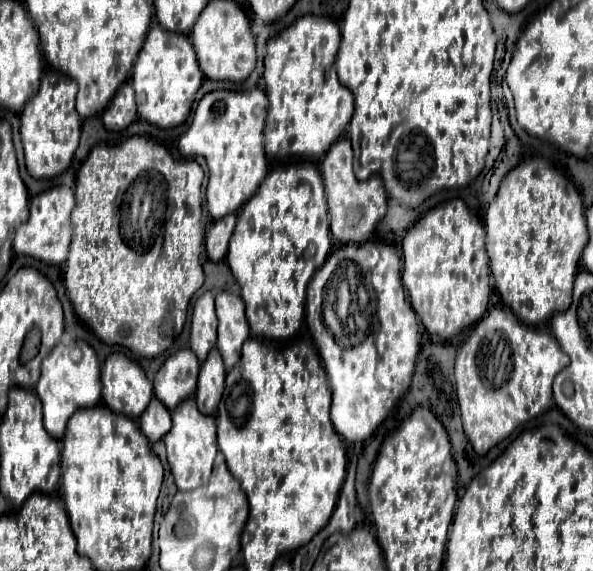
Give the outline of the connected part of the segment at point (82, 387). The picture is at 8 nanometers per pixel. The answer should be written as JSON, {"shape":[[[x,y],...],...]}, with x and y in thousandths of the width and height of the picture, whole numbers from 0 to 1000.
{"shape":[[[99,601],[86,622],[69,639],[69,664],[59,678],[69,706],[73,706],[73,730],[76,730],[76,751],[86,765],[103,769],[110,758],[110,744],[116,730],[126,723],[126,716],[137,713],[157,713],[170,699],[170,678],[167,678],[167,632],[157,615],[157,608],[140,601]]]}

